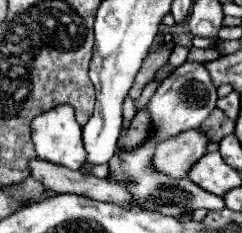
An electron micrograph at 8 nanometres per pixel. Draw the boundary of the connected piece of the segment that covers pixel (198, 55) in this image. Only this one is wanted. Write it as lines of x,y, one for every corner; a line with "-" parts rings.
190,47
190,53
188,53
188,61
200,61
200,63
204,63
204,61
210,61
210,59
218,59
220,57
220,53
218,53
218,49
196,49
196,47

